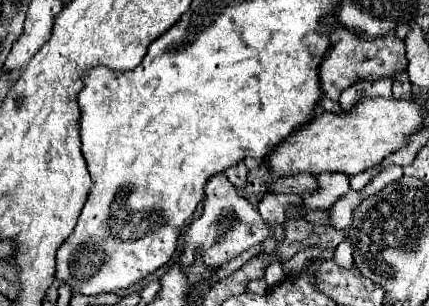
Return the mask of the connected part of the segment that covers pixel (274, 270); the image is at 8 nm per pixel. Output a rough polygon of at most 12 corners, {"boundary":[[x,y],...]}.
{"boundary":[[280,263],[268,265],[264,279],[274,287],[286,279]]}

